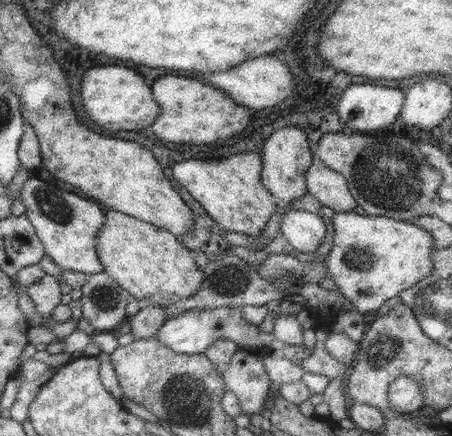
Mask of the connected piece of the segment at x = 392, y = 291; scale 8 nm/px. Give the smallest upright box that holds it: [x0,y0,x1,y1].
[325,211,436,315]

